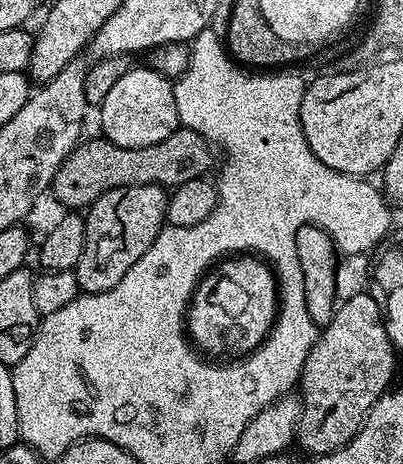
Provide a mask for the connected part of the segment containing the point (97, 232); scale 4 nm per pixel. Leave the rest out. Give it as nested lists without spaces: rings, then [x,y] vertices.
[[[132,185],[117,187],[104,193],[90,204],[85,212],[86,244],[78,266],[73,273],[78,279],[79,288],[85,294],[104,293],[120,281],[148,253],[148,245],[156,241],[166,223],[167,188],[156,185]]]

